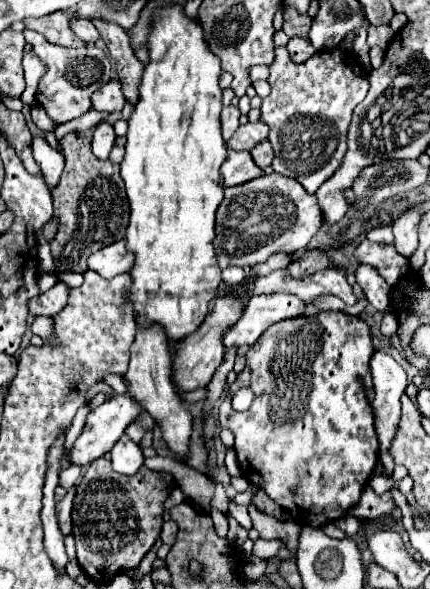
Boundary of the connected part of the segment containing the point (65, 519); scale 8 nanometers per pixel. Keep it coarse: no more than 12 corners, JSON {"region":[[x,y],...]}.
{"region":[[77,484],[67,490],[67,496],[57,502],[63,534],[71,532]]}

